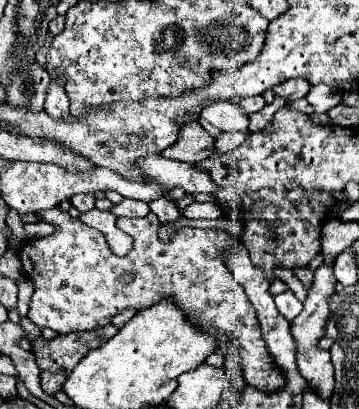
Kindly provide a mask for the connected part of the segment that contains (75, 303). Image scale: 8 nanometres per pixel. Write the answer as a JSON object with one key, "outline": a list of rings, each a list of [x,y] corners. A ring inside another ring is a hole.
{"outline":[[[54,206],[50,210],[42,210],[36,214],[42,222],[48,222],[56,228],[54,234],[38,240],[28,240],[22,250],[20,250],[20,260],[24,264],[26,276],[34,282],[34,294],[30,300],[30,310],[28,318],[42,326],[42,328],[52,328],[58,334],[70,334],[78,330],[96,330],[102,328],[110,322],[112,316],[132,308],[136,312],[146,310],[164,298],[170,298],[178,308],[186,314],[188,322],[196,326],[198,330],[210,334],[216,338],[218,350],[222,350],[230,338],[234,338],[240,346],[240,366],[244,372],[244,380],[250,382],[252,386],[262,386],[262,390],[278,390],[282,386],[282,378],[274,374],[274,366],[270,366],[270,358],[266,358],[266,346],[262,346],[262,332],[254,314],[254,306],[250,306],[250,300],[246,298],[244,286],[238,284],[228,268],[226,256],[232,250],[232,246],[238,244],[238,240],[222,230],[222,228],[212,228],[212,230],[202,230],[202,228],[192,228],[190,226],[177,230],[172,240],[168,244],[160,242],[156,236],[156,214],[148,214],[144,218],[118,218],[118,228],[124,230],[134,238],[132,250],[120,258],[116,256],[104,234],[86,226],[80,218],[72,218],[68,212],[64,212],[60,206]],[[132,274],[132,280],[126,282],[124,276]]]}

